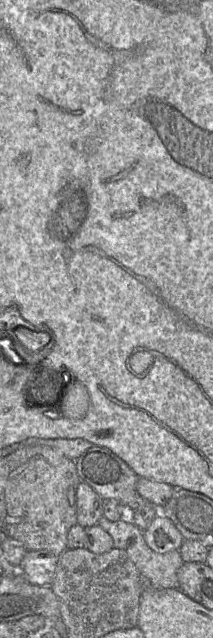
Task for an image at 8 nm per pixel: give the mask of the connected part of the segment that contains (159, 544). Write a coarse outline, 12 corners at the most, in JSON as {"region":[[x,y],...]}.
{"region":[[158,513],[143,531],[156,553],[178,550],[185,540],[174,523]]}

